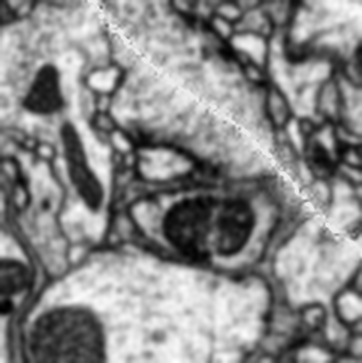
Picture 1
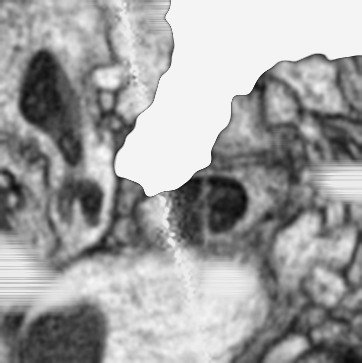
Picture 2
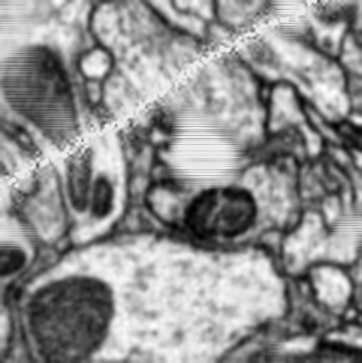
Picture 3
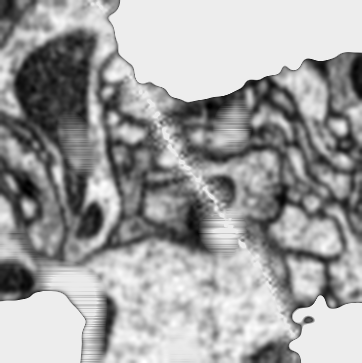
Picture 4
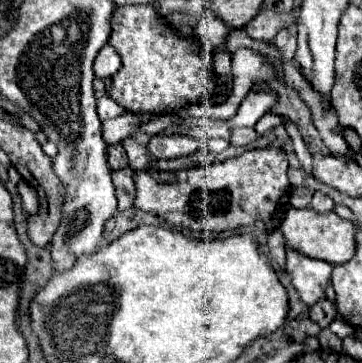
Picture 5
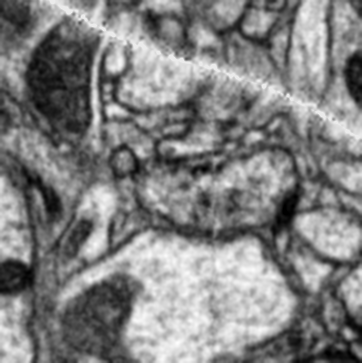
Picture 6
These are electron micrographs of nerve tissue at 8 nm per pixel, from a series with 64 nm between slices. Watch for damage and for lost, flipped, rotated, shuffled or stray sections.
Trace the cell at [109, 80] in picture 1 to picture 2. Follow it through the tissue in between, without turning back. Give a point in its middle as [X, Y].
[111, 78]

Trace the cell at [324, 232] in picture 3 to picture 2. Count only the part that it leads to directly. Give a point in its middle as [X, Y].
[301, 245]

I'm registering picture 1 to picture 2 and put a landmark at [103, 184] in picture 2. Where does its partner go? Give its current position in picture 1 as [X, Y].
[102, 181]

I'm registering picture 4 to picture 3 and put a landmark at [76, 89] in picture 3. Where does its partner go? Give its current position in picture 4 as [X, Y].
[89, 96]

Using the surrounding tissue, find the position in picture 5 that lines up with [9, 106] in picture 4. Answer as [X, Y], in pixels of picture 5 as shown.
[8, 100]

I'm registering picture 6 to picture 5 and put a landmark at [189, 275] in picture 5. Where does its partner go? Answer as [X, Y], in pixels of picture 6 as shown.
[197, 278]

